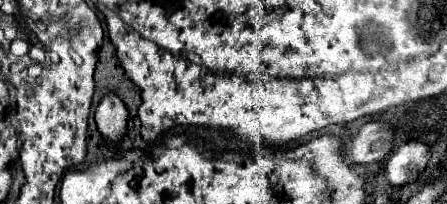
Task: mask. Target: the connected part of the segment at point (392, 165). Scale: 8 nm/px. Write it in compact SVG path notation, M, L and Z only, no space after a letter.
M411 140L399 146L387 160L387 178L393 186L415 182L417 176L427 168L431 148L421 140Z

